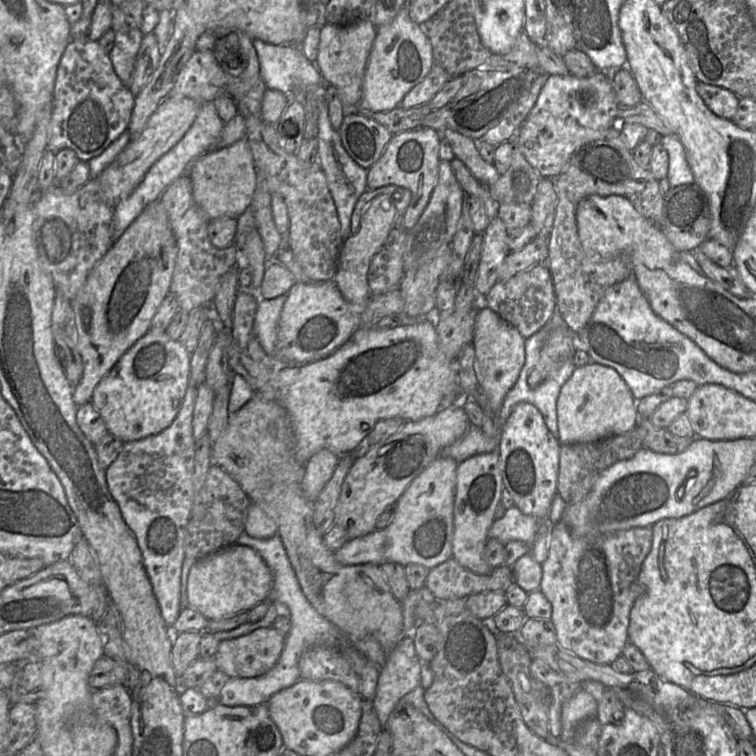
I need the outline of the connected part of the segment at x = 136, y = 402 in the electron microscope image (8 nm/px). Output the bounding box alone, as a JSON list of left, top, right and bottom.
[91,332,191,443]

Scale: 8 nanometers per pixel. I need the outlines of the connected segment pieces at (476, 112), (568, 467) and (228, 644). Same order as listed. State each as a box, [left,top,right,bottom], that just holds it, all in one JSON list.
[[420,67,541,140],[557,425,644,504],[214,628,285,678]]

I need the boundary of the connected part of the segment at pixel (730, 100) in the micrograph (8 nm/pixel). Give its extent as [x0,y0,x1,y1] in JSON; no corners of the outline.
[696,82,739,120]

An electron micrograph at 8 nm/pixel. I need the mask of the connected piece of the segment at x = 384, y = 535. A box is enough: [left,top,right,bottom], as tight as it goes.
[334,455,458,569]

